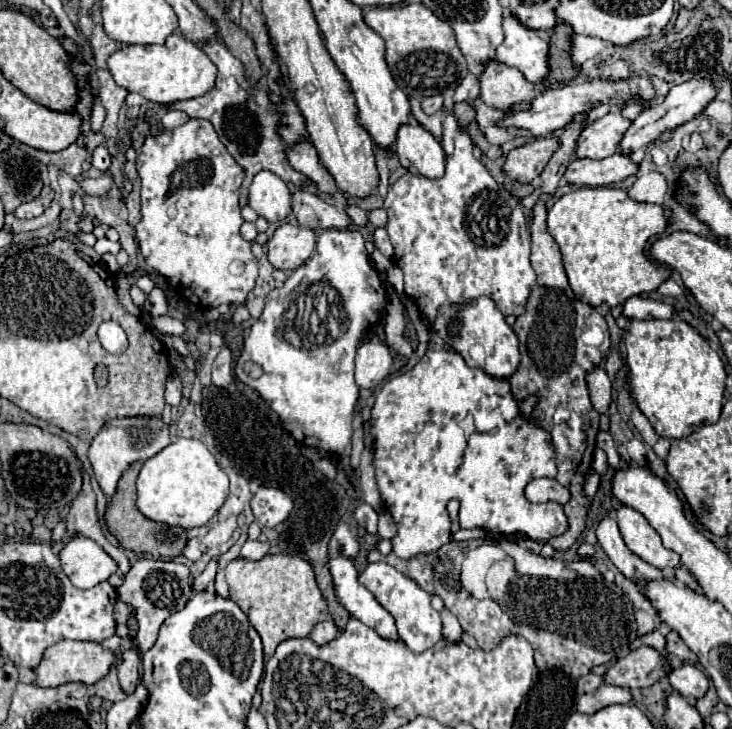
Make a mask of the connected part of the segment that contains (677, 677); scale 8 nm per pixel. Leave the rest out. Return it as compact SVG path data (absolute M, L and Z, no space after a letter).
M684 664L680 668L674 668L668 674L668 680L670 680L670 686L682 696L692 696L698 700L698 698L704 698L708 692L706 674L692 664Z

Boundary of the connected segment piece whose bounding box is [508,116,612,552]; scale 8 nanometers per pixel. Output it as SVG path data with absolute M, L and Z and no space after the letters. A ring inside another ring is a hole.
M576 116L572 124L566 126L564 134L560 136L560 150L552 156L544 172L540 174L542 178L542 194L538 202L532 208L532 222L530 222L530 234L532 234L532 268L536 272L536 286L532 288L528 302L526 302L526 312L516 318L514 332L520 340L520 364L516 372L508 378L512 392L518 400L524 400L526 396L536 394L540 398L540 404L534 408L532 418L536 418L550 434L552 434L552 446L556 450L556 466L558 466L558 476L556 480L564 486L570 488L572 500L564 506L564 512L568 516L568 532L562 536L550 538L548 542L554 546L558 552L566 552L576 544L580 534L584 532L584 522L586 522L586 506L588 500L582 496L582 486L584 478L592 466L592 456L596 448L596 436L600 432L600 414L594 410L588 398L588 386L586 386L586 374L600 366L600 362L608 356L610 352L610 336L604 332L604 342L594 348L582 342L582 330L594 322L594 308L582 300L578 300L568 284L566 270L562 266L562 256L560 250L554 242L554 238L548 234L546 228L546 214L548 214L548 204L554 198L558 184L564 176L564 170L568 168L570 156L574 154L574 146L580 134L580 124L586 116ZM556 328L558 328L558 340L556 340ZM556 342L558 342L558 362L556 362ZM558 408L566 408L570 414L568 422L558 422L556 412Z

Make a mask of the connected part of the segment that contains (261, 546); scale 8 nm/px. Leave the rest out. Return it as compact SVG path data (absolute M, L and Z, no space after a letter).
M248 540L244 544L244 548L242 548L242 558L250 560L250 562L258 562L260 558L264 558L264 554L268 554L268 550L270 550L268 542L260 542L260 540L252 542L252 540Z

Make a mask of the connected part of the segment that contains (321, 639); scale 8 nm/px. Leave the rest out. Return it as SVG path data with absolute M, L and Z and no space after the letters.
M326 620L326 622L316 624L314 630L312 630L312 634L310 634L310 638L312 638L318 646L326 646L326 644L330 644L336 636L338 636L338 628L334 626L332 620Z

